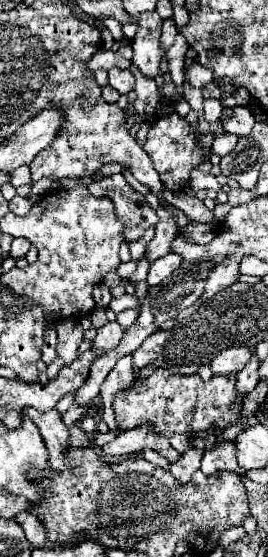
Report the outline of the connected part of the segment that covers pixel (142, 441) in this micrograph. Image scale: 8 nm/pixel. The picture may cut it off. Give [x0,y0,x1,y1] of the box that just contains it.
[102,424,182,462]

